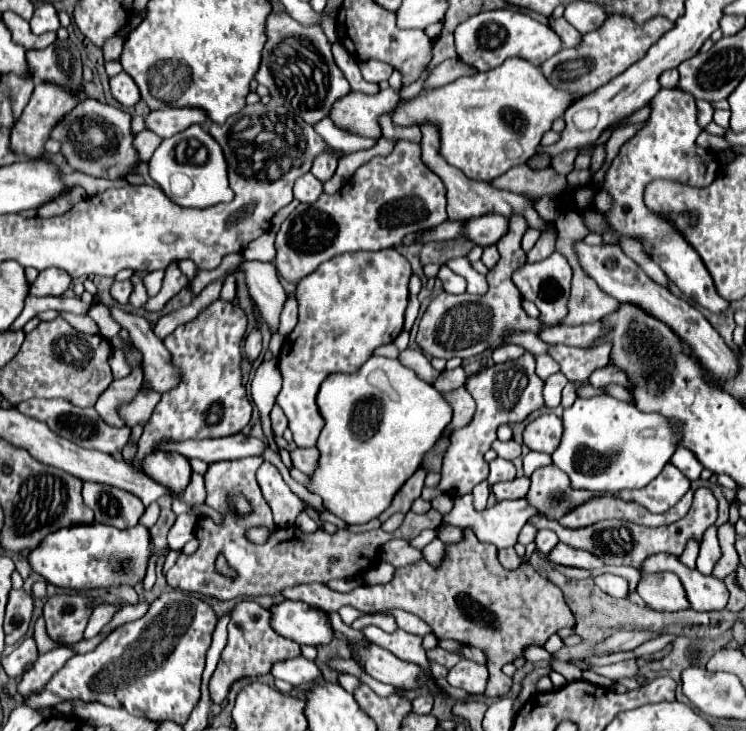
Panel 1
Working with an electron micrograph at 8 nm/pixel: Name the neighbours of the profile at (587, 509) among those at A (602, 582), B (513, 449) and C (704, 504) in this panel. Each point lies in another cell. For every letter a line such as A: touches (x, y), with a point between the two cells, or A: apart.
A: apart
B: apart
C: touches (629, 520)

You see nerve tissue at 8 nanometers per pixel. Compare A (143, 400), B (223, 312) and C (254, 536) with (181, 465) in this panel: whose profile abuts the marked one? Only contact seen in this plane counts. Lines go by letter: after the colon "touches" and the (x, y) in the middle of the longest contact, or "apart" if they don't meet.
A: apart
B: touches (144, 457)
C: apart

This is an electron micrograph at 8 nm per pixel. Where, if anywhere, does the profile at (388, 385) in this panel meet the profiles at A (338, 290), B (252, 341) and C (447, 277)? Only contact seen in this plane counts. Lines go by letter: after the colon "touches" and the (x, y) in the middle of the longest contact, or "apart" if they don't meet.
A: touches (321, 386)
B: apart
C: apart

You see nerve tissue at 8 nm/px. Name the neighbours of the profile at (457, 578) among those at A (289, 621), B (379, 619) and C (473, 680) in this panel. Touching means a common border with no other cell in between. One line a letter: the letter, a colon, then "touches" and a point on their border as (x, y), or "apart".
A: touches (307, 604)
B: touches (373, 612)
C: touches (487, 679)

